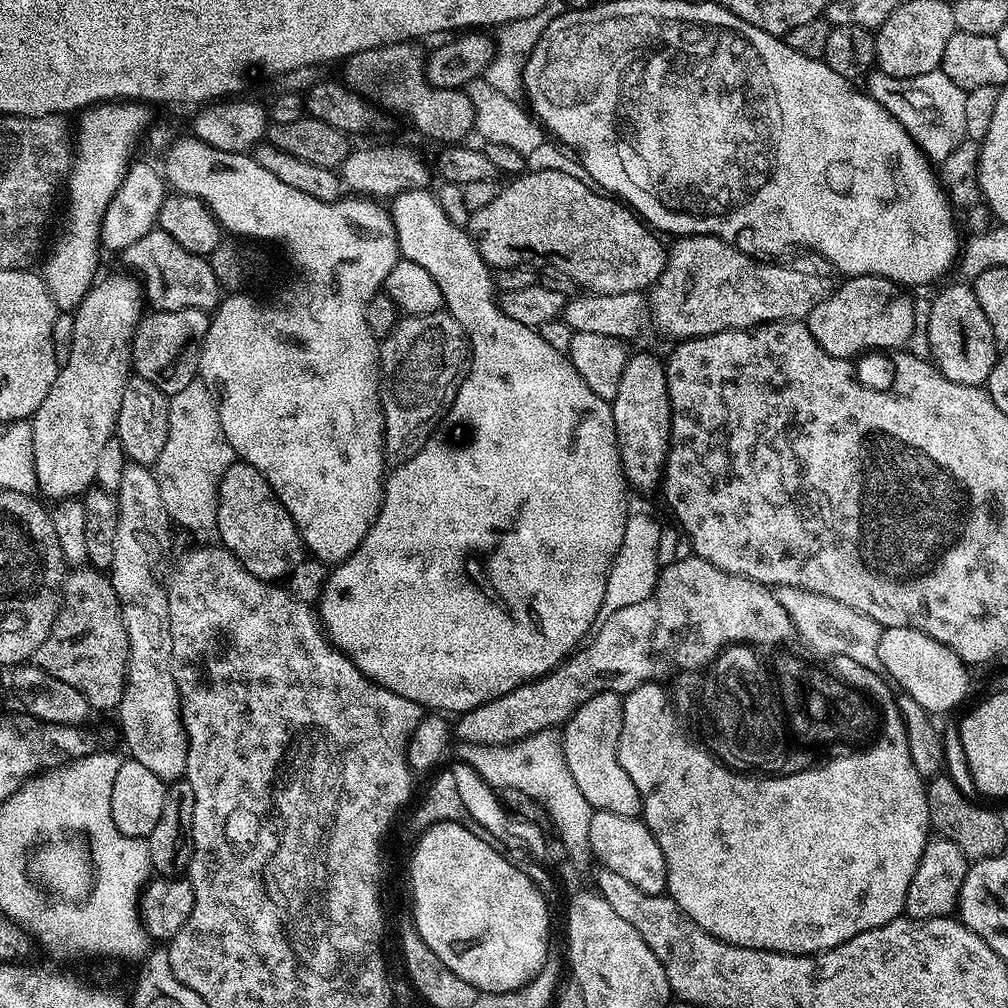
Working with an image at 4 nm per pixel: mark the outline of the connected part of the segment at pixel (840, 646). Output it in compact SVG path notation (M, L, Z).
M777 585L773 592L790 617L795 633L799 633L816 653L833 659L851 658L871 672L878 675L885 673L878 657L878 643L883 628L868 615L837 602L834 598L826 598L825 595L814 594L800 587Z

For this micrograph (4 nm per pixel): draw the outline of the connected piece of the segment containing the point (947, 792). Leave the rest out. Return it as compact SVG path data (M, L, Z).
M937 774L927 781L928 809L930 810L930 825L935 835L945 836L969 861L975 862L998 854L1006 846L1004 840L1004 824L988 808L979 808L972 800L967 800L956 789L956 784L945 774Z

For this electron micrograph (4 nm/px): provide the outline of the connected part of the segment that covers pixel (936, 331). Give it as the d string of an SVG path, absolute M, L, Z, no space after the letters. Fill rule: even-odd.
M967 283L952 284L937 295L933 295L930 306L930 350L931 363L950 382L962 382L975 388L987 385L990 374L996 365L998 349L994 342L994 330L978 306L978 298Z

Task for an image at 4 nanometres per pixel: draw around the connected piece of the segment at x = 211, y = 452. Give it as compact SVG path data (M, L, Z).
M194 379L185 389L173 393L168 401L166 443L154 465L156 481L159 484L163 506L166 507L169 519L175 525L177 523L194 532L211 531L216 524L222 474L232 463L235 463L235 460L235 452L226 442L225 434L222 432L215 399L204 380Z

